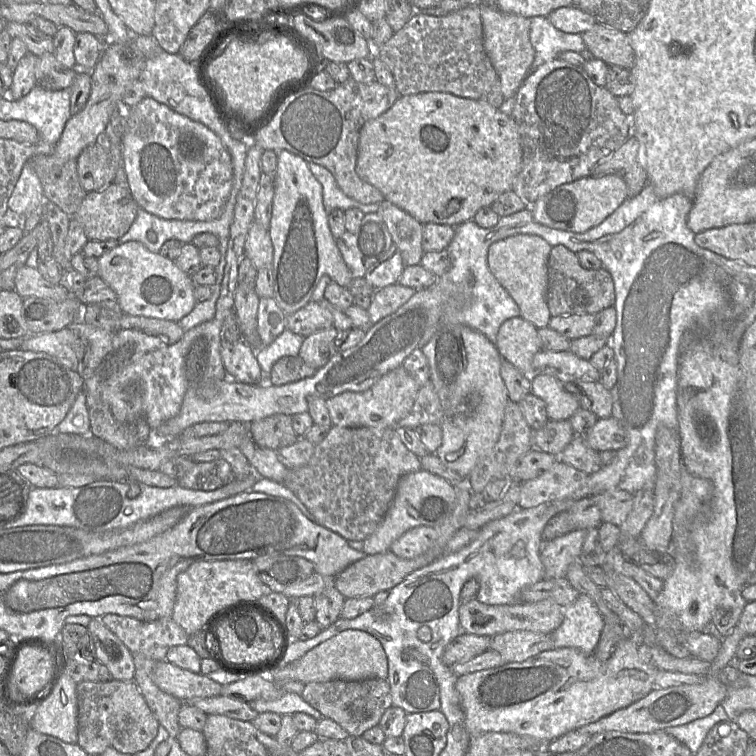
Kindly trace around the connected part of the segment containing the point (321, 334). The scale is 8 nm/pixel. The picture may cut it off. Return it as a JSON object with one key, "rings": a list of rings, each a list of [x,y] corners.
{"rings":[[[331,326],[305,337],[298,356],[309,366],[321,368],[338,351],[335,344],[338,333],[339,330]]]}

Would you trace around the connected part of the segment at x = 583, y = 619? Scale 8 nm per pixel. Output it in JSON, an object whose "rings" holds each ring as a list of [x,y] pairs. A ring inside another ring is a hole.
{"rings":[[[580,594],[573,604],[563,609],[564,620],[561,626],[552,633],[553,647],[570,647],[584,654],[594,654],[605,626],[605,620],[593,600],[587,595]]]}

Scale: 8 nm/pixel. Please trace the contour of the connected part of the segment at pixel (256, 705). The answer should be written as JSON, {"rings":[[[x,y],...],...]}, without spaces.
{"rings":[[[284,692],[277,700],[256,699],[248,703],[258,713],[275,712],[284,715],[304,712],[317,721],[323,718],[323,715],[318,710],[309,705],[301,695],[295,692]]]}

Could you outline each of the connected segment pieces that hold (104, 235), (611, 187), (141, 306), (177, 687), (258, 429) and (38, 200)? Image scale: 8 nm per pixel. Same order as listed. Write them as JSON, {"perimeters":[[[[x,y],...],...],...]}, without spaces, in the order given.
{"perimeters":[[[[112,183],[102,190],[87,193],[74,217],[82,226],[88,241],[118,240],[129,230],[138,210],[139,206],[130,190]]],[[[609,174],[588,176],[562,184],[529,206],[536,222],[555,229],[582,233],[601,224],[627,198],[625,181],[619,175]]],[[[137,241],[118,244],[99,257],[98,276],[115,292],[121,312],[126,315],[178,322],[197,303],[192,278],[174,261],[149,251]]],[[[167,660],[157,661],[152,672],[153,682],[165,693],[181,701],[221,694],[222,685],[207,675],[193,673]]],[[[275,414],[249,424],[249,434],[260,446],[277,450],[295,443],[299,437],[292,427],[292,417]]],[[[28,161],[22,169],[19,179],[8,200],[8,209],[17,215],[26,217],[41,206],[46,209],[50,201],[44,200],[41,181],[33,165]]]]}

